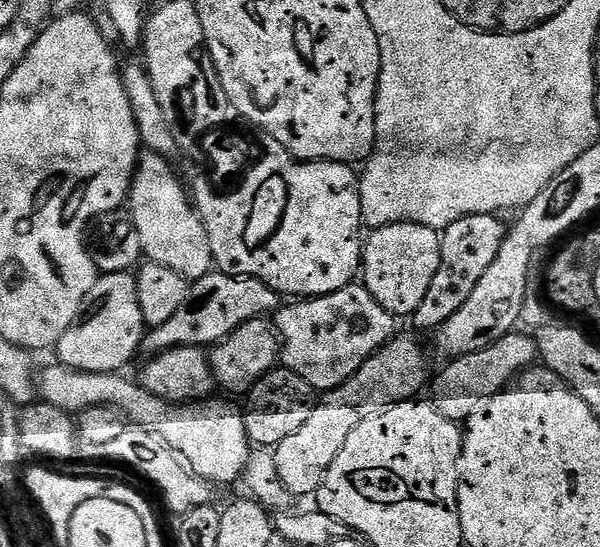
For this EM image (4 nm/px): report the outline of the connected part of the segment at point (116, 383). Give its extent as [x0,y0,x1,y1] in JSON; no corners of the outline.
[35,362,254,486]

